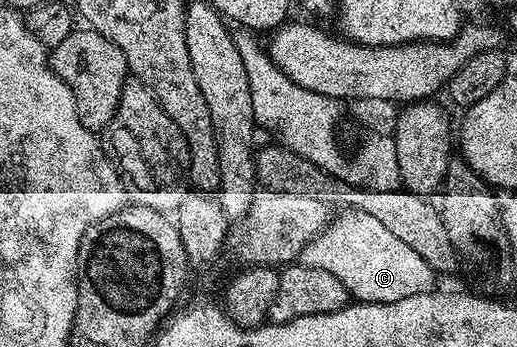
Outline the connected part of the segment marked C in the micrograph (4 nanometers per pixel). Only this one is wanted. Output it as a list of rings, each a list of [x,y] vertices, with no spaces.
[[[344,210],[304,246],[302,263],[317,270],[329,270],[345,286],[348,297],[364,304],[401,302],[413,294],[425,294],[436,287],[437,273],[412,247],[397,238],[373,215]]]

